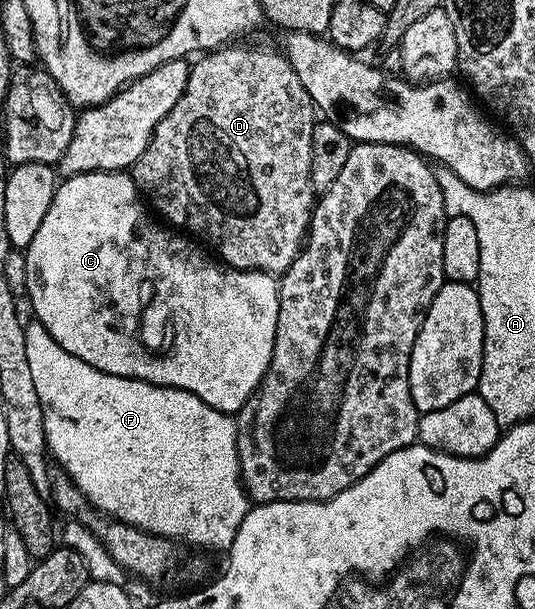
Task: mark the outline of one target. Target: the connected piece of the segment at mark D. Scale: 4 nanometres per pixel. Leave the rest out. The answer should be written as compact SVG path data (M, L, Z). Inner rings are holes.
M226 44L202 53L196 59L198 62L194 61L190 65L187 88L183 88L179 104L175 104L175 108L171 108L171 112L167 112L167 116L159 120L143 156L139 156L137 163L131 167L131 177L141 191L144 201L170 227L196 236L210 251L217 250L213 252L224 265L232 266L235 270L261 270L264 274L280 276L301 253L307 238L309 220L313 216L315 191L311 184L311 132L315 121L315 107L307 88L303 88L303 80L299 80L295 68L291 68L284 53L277 51L276 54L273 50L256 50L253 46L237 45L241 44Z

